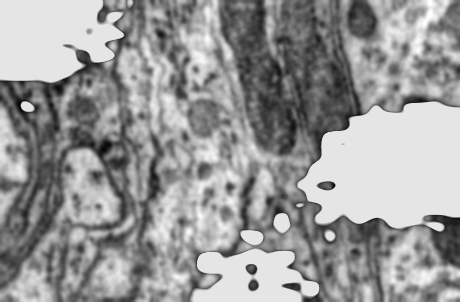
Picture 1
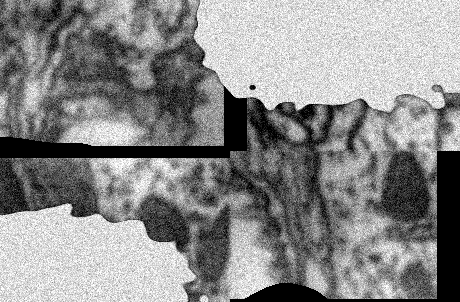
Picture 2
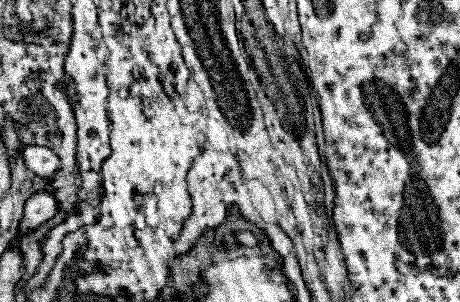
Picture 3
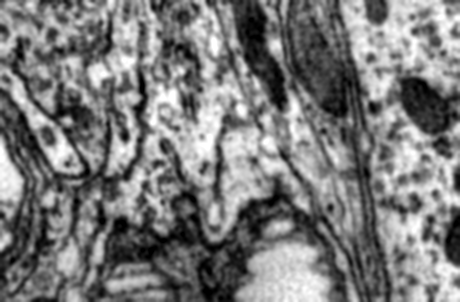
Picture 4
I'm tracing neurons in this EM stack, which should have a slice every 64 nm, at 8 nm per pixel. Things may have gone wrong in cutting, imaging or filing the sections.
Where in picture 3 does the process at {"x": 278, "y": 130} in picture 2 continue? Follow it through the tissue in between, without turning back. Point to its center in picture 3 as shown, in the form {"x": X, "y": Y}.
{"x": 45, "y": 163}

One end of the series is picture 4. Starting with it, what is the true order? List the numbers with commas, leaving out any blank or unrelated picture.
4, 2, 3, 1

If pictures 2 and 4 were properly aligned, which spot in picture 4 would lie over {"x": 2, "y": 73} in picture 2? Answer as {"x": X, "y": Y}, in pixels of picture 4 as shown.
{"x": 47, "y": 284}

